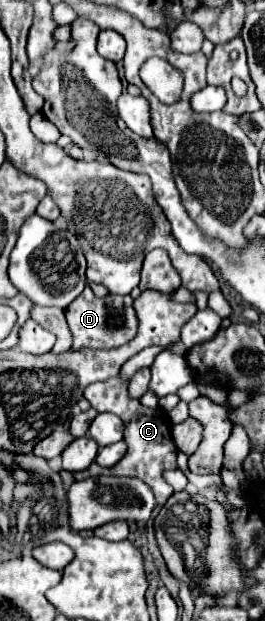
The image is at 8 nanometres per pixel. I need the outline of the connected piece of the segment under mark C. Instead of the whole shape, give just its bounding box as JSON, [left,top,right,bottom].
[73,377,177,505]

